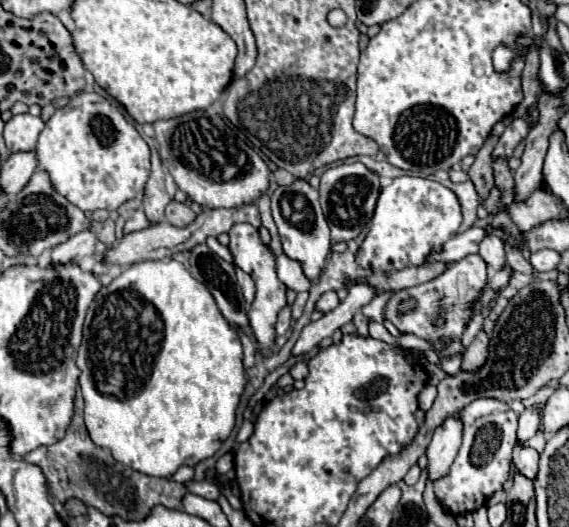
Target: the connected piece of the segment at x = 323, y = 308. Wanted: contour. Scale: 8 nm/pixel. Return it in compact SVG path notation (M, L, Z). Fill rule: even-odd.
M325 292L325 294L317 300L317 304L315 304L315 308L317 308L319 312L323 312L323 314L333 312L337 306L339 306L339 300L337 300L337 294L335 294L335 292Z

